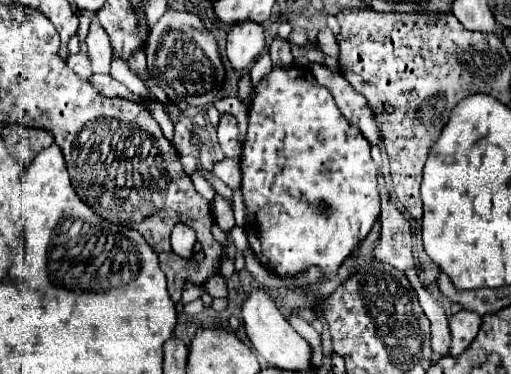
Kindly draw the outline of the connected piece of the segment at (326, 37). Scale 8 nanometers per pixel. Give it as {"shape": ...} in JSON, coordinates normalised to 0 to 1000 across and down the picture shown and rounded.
{"shape":[[[632,78],[624,94],[620,94],[620,115],[628,126],[628,136],[652,158],[663,158],[663,126],[659,126],[659,110],[656,110],[656,94],[644,83],[644,78]]]}

